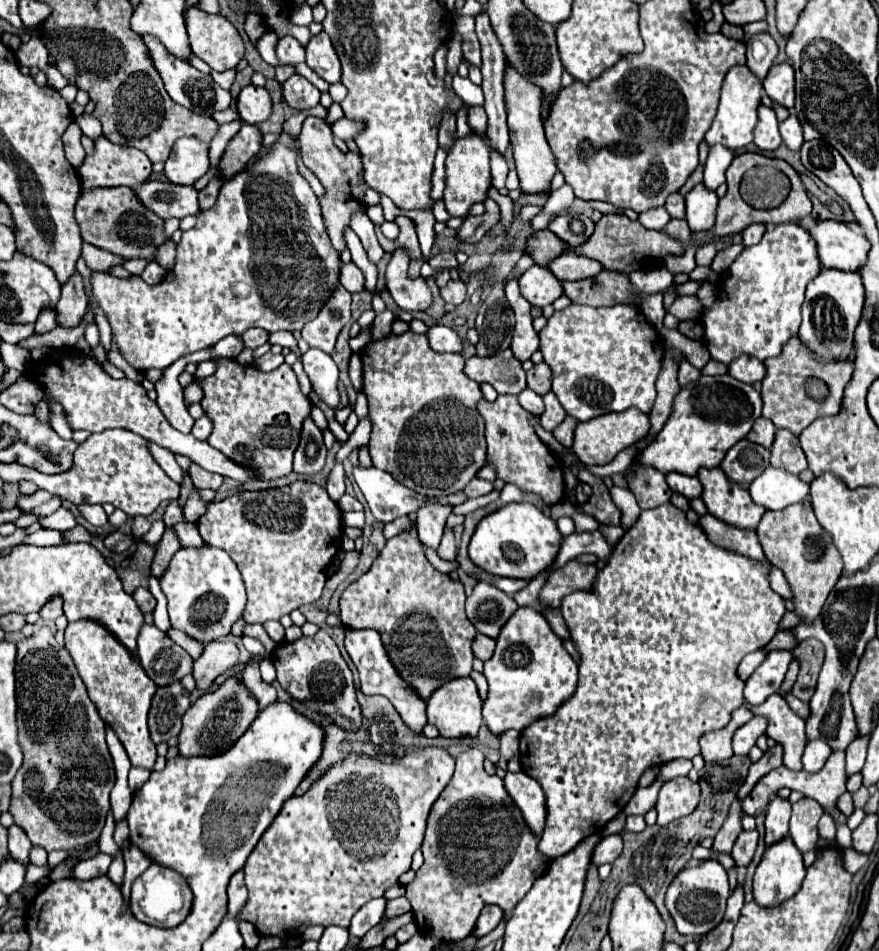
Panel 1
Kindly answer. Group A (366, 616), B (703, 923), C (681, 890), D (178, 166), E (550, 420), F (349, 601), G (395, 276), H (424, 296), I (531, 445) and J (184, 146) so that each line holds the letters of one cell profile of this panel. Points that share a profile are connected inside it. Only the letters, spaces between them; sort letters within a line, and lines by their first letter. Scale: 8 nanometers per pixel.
A F
B C
D J
E
G H
I

